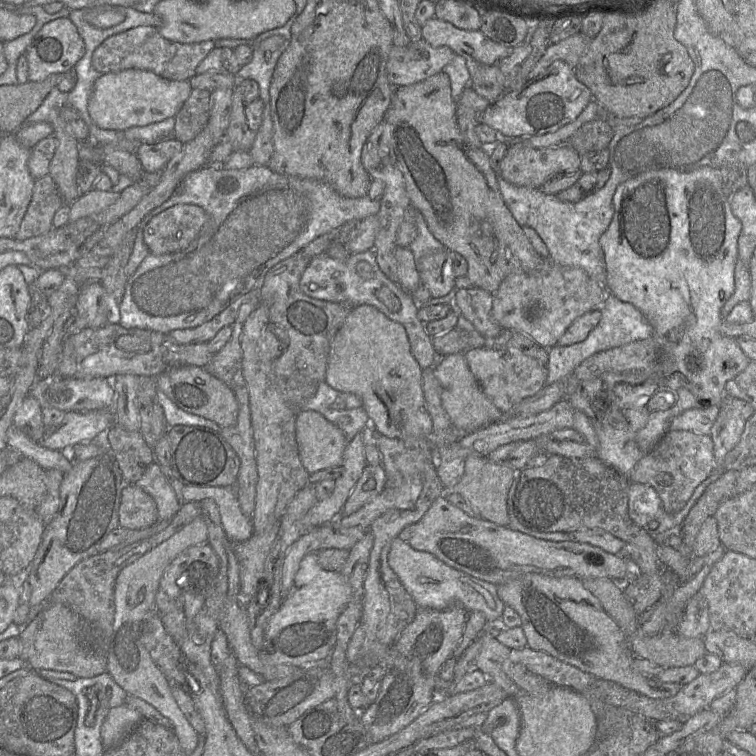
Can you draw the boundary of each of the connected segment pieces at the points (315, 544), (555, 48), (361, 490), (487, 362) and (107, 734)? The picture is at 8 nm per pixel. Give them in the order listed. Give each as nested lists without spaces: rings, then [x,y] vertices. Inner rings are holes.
[[[316,526],[307,530],[289,548],[282,569],[282,601],[293,587],[300,562],[308,553],[322,549],[321,544],[330,531],[330,527]]]
[[[578,33],[558,43],[550,43],[543,56],[530,72],[529,79],[544,72],[556,60],[564,61],[574,69],[591,39]]]
[[[367,464],[351,491],[343,510],[342,515],[350,515],[360,509],[363,505],[378,496],[385,488],[386,472],[382,465]]]
[[[482,347],[469,349],[463,355],[484,394],[503,414],[507,414],[523,399],[537,394],[546,385],[547,367],[517,349]]]
[[[125,703],[111,709],[101,727],[104,749],[119,745],[143,719],[137,710]]]

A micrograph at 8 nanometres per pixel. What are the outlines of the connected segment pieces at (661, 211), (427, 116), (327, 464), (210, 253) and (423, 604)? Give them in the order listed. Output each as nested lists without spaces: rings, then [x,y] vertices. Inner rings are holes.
[[[711,166],[685,171],[671,168],[648,171],[619,184],[613,195],[613,218],[599,240],[605,257],[608,291],[619,300],[635,306],[645,316],[653,329],[652,337],[659,351],[658,361],[653,373],[606,372],[597,378],[578,383],[575,391],[564,399],[569,401],[575,411],[584,413],[591,421],[598,438],[595,456],[628,479],[637,462],[651,452],[668,432],[670,422],[674,417],[692,408],[704,409],[714,405],[720,406],[728,397],[725,389],[727,381],[744,371],[751,362],[738,346],[736,339],[720,333],[720,326],[724,321],[721,317],[722,306],[734,292],[734,270],[738,260],[738,237],[742,226],[740,220],[732,213],[730,196],[724,192],[720,169]]]
[[[442,71],[421,82],[408,86],[395,87],[390,105],[386,110],[383,118],[387,124],[387,144],[394,151],[396,157],[396,166],[403,174],[405,180],[405,188],[411,206],[423,215],[428,229],[432,235],[439,242],[441,242],[448,251],[458,253],[464,257],[468,265],[466,277],[472,282],[474,287],[494,294],[499,288],[501,282],[508,275],[520,272],[532,272],[542,264],[544,258],[542,258],[533,249],[532,245],[523,233],[522,227],[516,222],[515,218],[513,217],[501,196],[497,183],[497,173],[491,167],[490,158],[488,155],[489,147],[470,148],[465,145],[457,124],[456,107],[457,102],[453,100],[451,95],[450,78]]]
[[[298,411],[296,441],[304,468],[310,473],[341,466],[348,443],[343,431],[314,411]]]
[[[205,165],[204,167],[187,174],[171,197],[147,214],[138,225],[138,228],[144,228],[155,215],[179,204],[194,204],[201,207],[207,213],[208,221],[204,225],[199,236],[186,249],[164,255],[149,254],[142,261],[136,272],[132,276],[129,276],[125,286],[123,298],[118,307],[118,323],[124,328],[139,328],[162,333],[170,333],[171,331],[178,329],[196,328],[221,313],[235,299],[253,289],[260,288],[265,275],[273,266],[301,251],[306,245],[317,237],[328,233],[335,233],[349,221],[362,221],[368,216],[378,215],[380,209],[380,202],[373,201],[368,195],[359,198],[343,197],[329,184],[323,181],[281,175],[273,172],[268,166],[265,165],[252,165],[248,168],[239,170],[227,170],[221,166]]]
[[[399,536],[391,543],[388,561],[391,569],[419,608],[445,610],[459,605],[466,612],[482,612],[487,622],[496,621],[503,613],[505,605],[498,597],[497,585],[456,570],[429,552],[415,550]]]

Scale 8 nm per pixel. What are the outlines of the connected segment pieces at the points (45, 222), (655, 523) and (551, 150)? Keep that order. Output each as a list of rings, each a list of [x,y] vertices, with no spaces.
[[[50,174],[35,180],[32,198],[25,212],[16,239],[25,240],[48,233],[53,217],[64,201]]]
[[[714,474],[701,482],[685,506],[677,513],[665,512],[662,501],[650,485],[630,482],[628,510],[630,518],[657,542],[666,539],[670,529],[679,529],[696,501],[714,479]]]
[[[515,143],[508,146],[500,163],[500,175],[504,180],[516,186],[540,188],[550,176],[557,172],[580,169],[580,163],[580,155],[567,144],[534,148],[522,143]]]

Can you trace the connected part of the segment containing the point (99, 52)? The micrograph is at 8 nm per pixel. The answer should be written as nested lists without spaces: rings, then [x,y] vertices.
[[[139,26],[105,39],[93,52],[92,65],[101,74],[141,69],[165,79],[188,81],[196,75],[196,68],[214,47],[213,40],[179,43],[164,38],[154,26]]]

